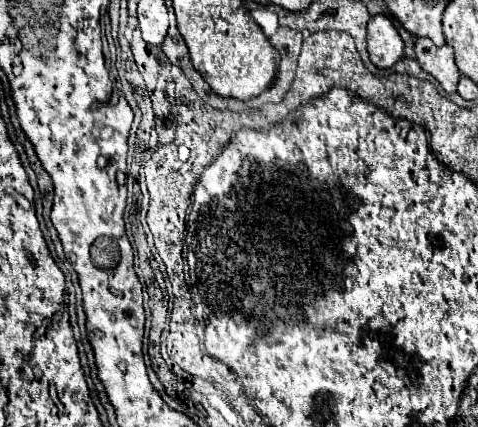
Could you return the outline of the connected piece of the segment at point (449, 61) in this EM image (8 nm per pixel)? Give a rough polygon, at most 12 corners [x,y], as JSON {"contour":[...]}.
{"contour":[[417,39],[419,65],[441,83],[457,89],[461,73],[453,47]]}

